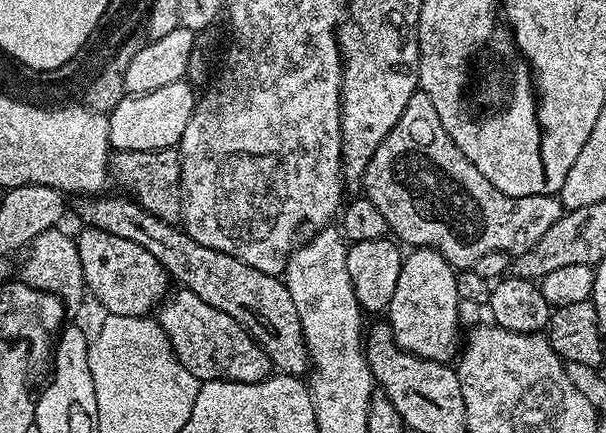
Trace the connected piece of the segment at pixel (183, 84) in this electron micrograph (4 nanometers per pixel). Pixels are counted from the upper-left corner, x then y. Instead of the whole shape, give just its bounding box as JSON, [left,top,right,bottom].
[109,79,196,151]

